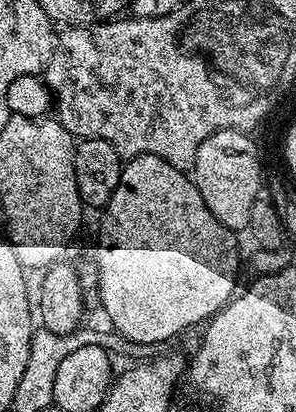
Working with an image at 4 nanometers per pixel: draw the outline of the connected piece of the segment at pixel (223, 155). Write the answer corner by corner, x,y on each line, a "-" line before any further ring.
219,131
206,137
202,149
198,149
194,168
194,182
198,193
202,193
202,201
206,201
206,209
234,233
248,227
250,211
262,195
260,178
264,175
264,167
252,137
243,131

